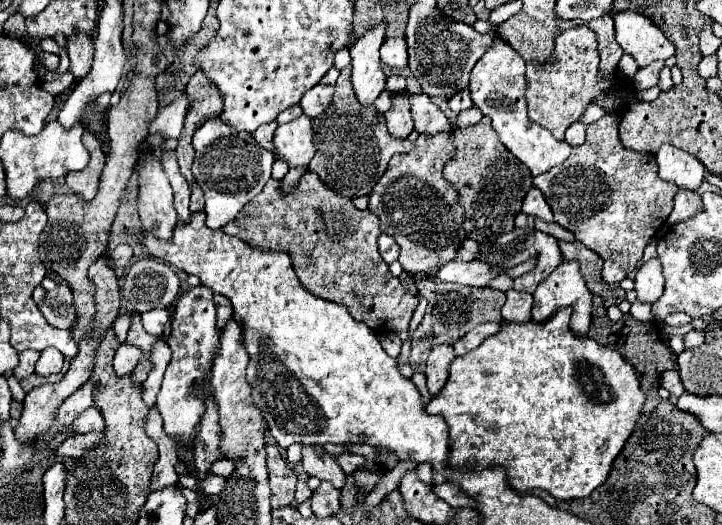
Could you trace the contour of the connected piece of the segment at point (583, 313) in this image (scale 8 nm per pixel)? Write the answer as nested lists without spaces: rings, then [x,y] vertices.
[[[565,260],[565,262],[561,262],[561,264],[549,274],[547,280],[543,280],[543,282],[537,286],[537,290],[535,290],[535,294],[533,294],[533,300],[535,300],[535,304],[533,304],[533,322],[543,324],[543,322],[547,322],[557,310],[561,310],[561,308],[565,308],[565,306],[571,306],[573,312],[571,312],[571,322],[569,322],[569,326],[571,326],[571,330],[573,330],[575,336],[585,338],[585,336],[589,334],[589,328],[591,328],[591,298],[593,298],[593,294],[589,292],[589,288],[587,288],[585,282],[583,282],[583,276],[581,276],[581,272],[579,272],[579,264]]]

